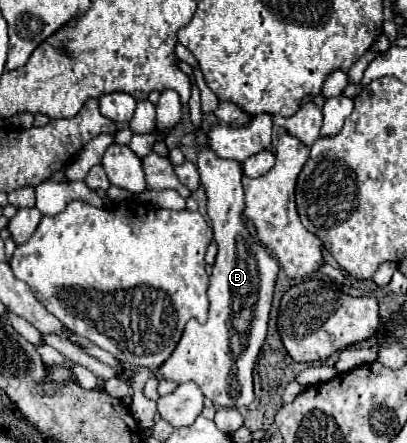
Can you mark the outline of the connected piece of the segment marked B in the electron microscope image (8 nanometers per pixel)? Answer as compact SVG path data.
M203 147L197 153L197 169L199 169L199 177L207 195L207 215L211 219L213 235L219 245L213 271L209 277L209 291L207 291L211 307L209 307L209 317L205 323L191 319L185 325L185 331L175 351L157 369L157 379L171 379L177 385L185 381L195 381L201 387L203 395L213 401L213 405L239 409L253 401L253 365L267 335L267 321L269 321L269 309L273 301L273 287L279 273L279 263L267 251L267 247L263 247L263 243L253 239L251 233L245 229L245 219L243 219L245 193L241 187L241 177L243 177L241 163L233 159L221 159L209 147Z

